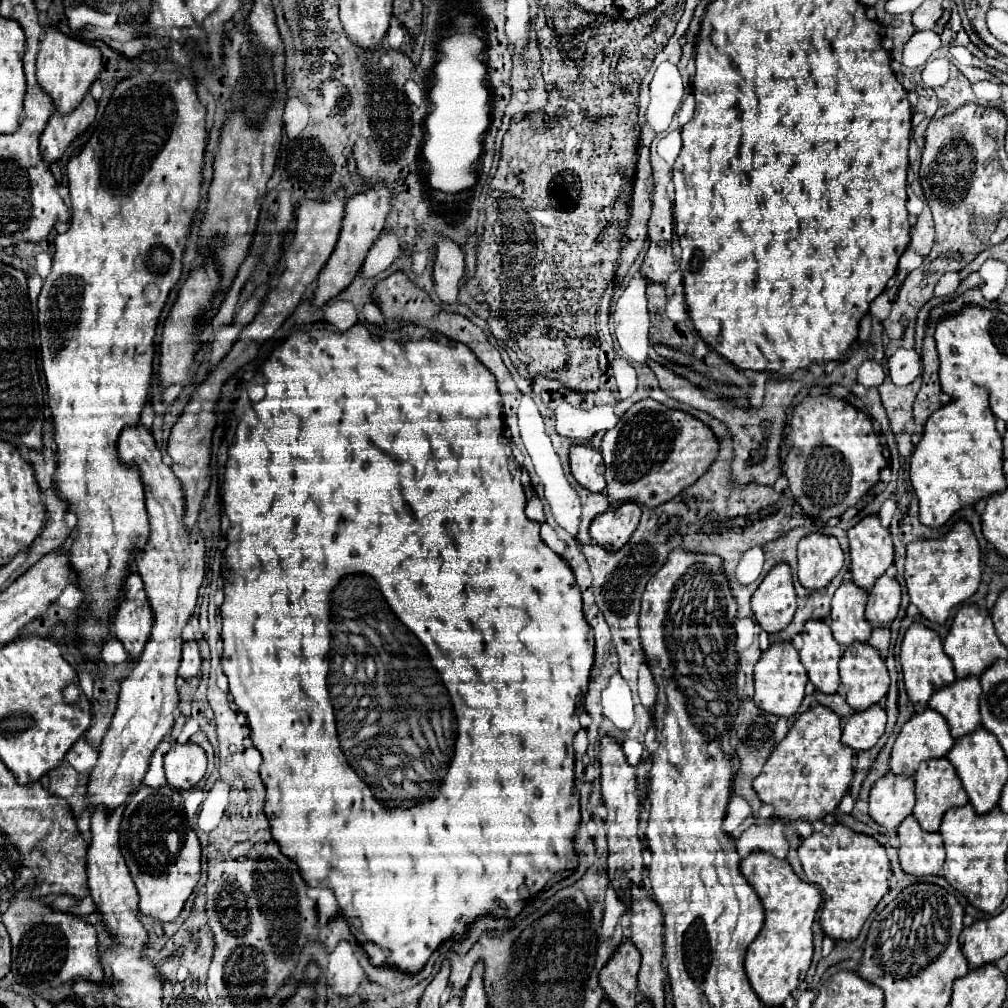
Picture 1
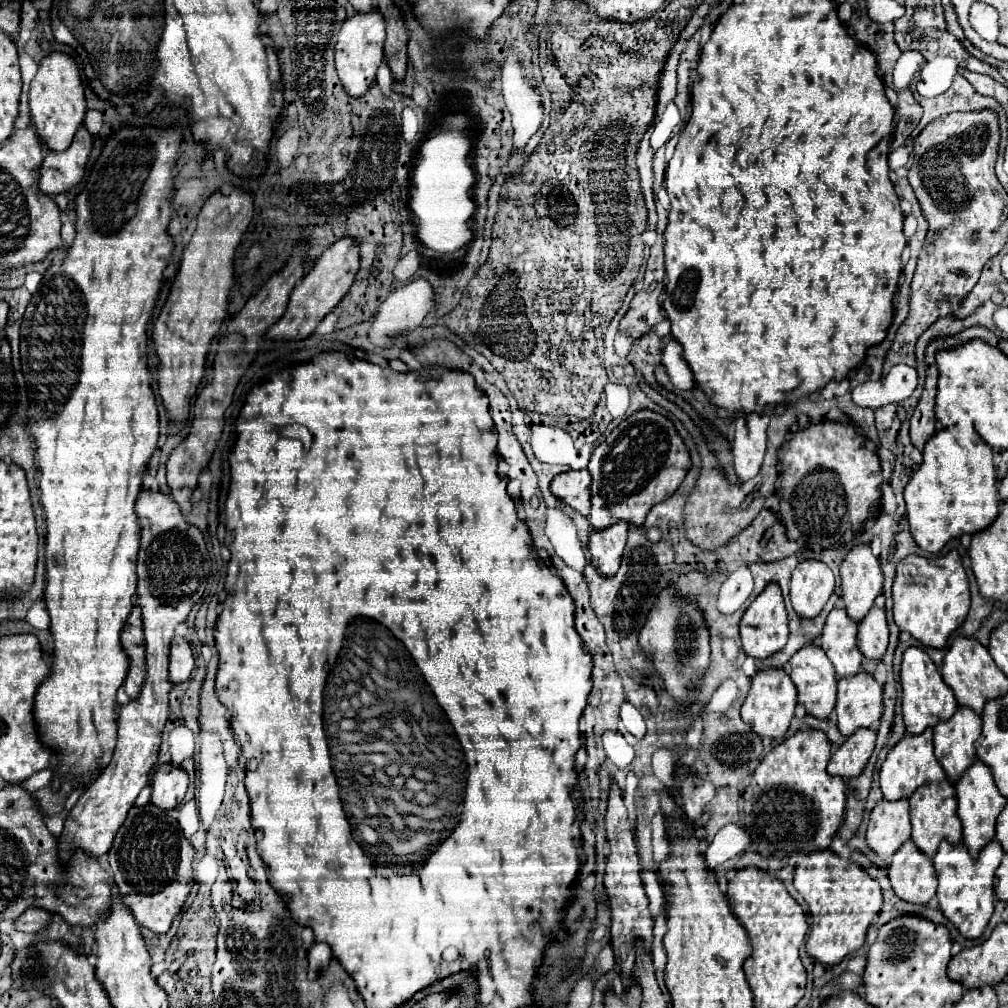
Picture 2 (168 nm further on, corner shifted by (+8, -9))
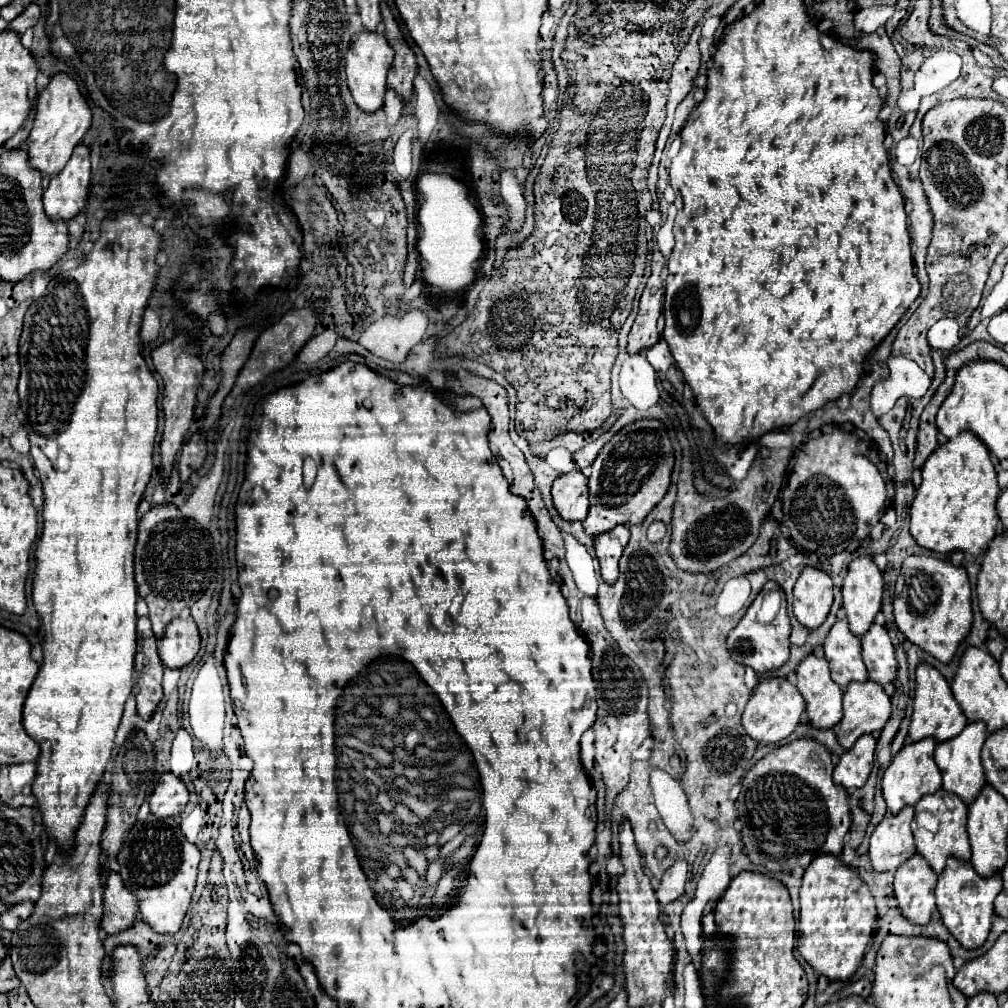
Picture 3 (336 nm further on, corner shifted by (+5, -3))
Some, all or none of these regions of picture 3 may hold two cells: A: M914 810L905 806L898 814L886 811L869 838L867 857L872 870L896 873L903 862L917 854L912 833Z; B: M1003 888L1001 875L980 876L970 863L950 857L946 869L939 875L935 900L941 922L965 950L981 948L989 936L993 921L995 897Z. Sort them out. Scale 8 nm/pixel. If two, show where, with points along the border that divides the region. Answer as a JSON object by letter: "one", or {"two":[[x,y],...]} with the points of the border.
{"A":"one","B":"one"}

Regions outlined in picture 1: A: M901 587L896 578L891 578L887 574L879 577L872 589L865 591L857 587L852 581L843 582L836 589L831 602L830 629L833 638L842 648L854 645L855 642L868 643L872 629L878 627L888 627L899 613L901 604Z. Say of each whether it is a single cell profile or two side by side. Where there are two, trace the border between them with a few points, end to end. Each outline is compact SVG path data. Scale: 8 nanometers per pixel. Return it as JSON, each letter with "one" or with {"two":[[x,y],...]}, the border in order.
{"A":{"two":[[868,592],[863,616],[872,628]]}}

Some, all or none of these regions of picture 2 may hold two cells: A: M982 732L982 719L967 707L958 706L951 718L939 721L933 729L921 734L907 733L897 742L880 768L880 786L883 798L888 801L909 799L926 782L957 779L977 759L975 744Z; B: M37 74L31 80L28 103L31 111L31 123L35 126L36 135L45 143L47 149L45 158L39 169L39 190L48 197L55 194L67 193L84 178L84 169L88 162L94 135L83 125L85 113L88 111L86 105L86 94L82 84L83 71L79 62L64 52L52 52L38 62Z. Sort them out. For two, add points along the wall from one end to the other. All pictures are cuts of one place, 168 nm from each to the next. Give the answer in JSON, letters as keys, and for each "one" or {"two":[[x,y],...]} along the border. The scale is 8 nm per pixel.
{"A":{"two":[[932,729],[933,753],[945,770],[947,778]]},"B":{"two":[[82,125],[76,130],[72,140],[65,149],[52,151],[49,148],[47,150]]}}

